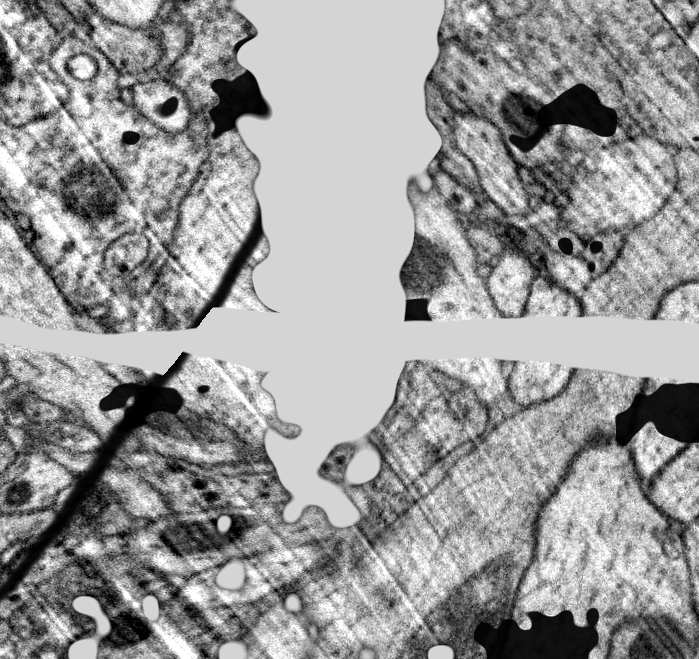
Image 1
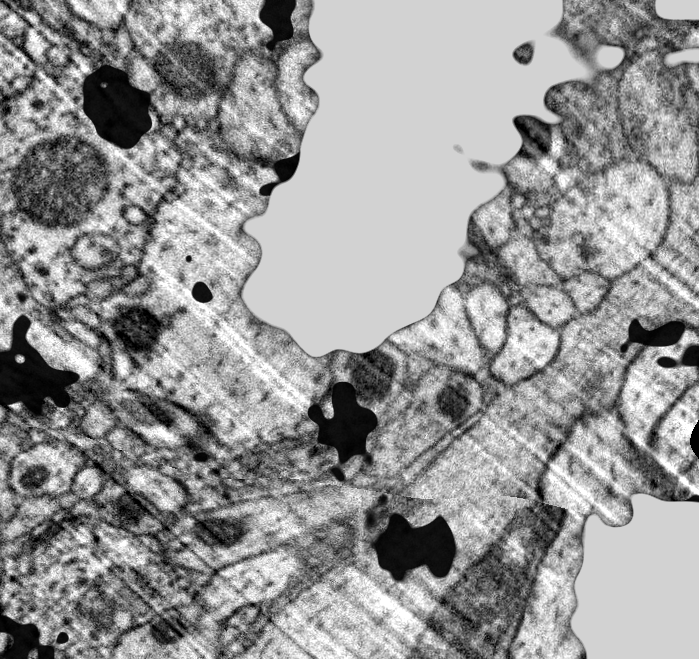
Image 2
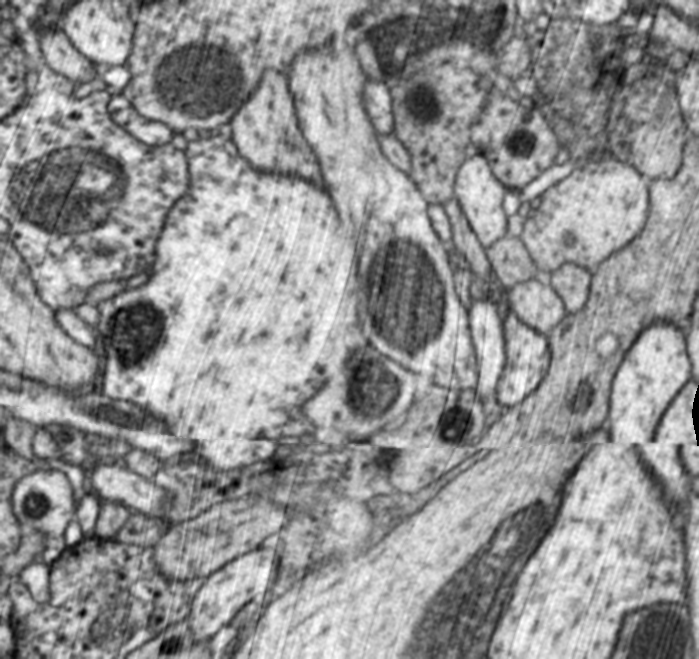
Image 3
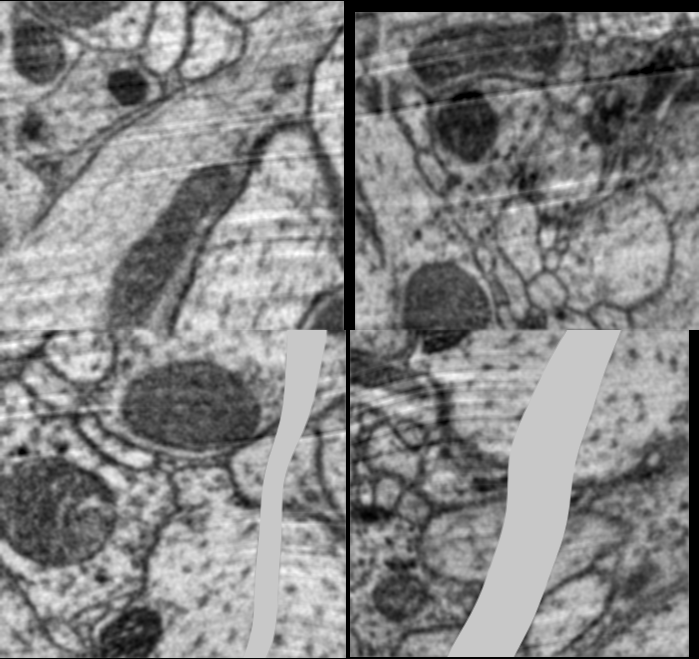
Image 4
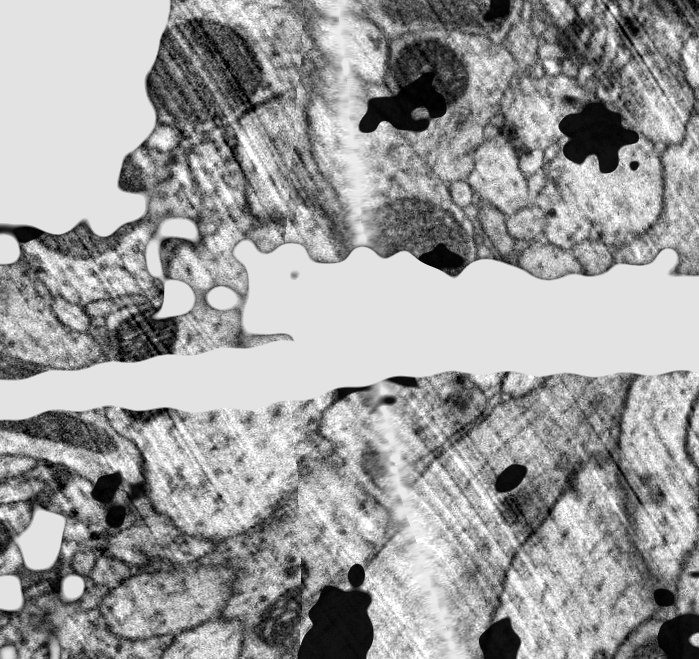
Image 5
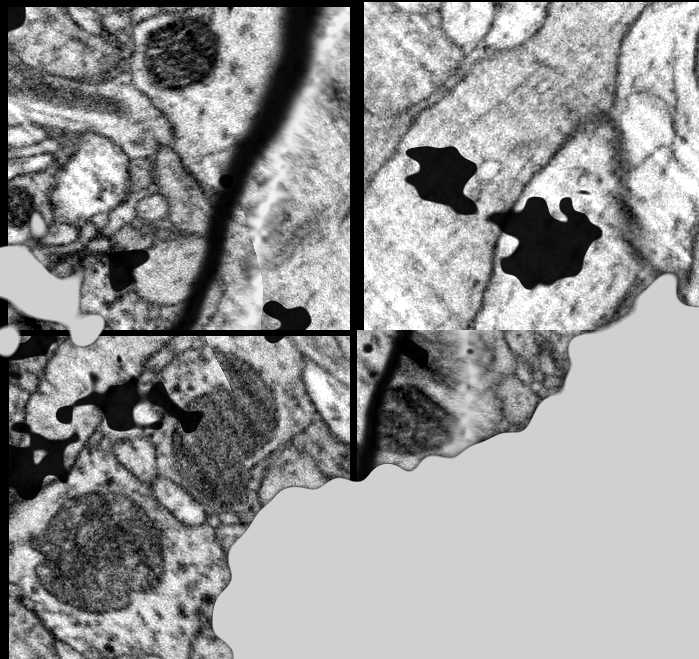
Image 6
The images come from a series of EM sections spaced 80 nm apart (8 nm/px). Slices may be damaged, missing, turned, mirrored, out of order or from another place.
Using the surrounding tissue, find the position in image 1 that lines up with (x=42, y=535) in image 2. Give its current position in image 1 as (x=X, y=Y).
(x=7, y=562)

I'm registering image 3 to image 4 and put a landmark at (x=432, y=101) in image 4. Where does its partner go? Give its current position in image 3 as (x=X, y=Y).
(x=389, y=80)

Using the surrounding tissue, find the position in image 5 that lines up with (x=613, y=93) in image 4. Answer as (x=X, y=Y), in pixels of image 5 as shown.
(x=566, y=36)

